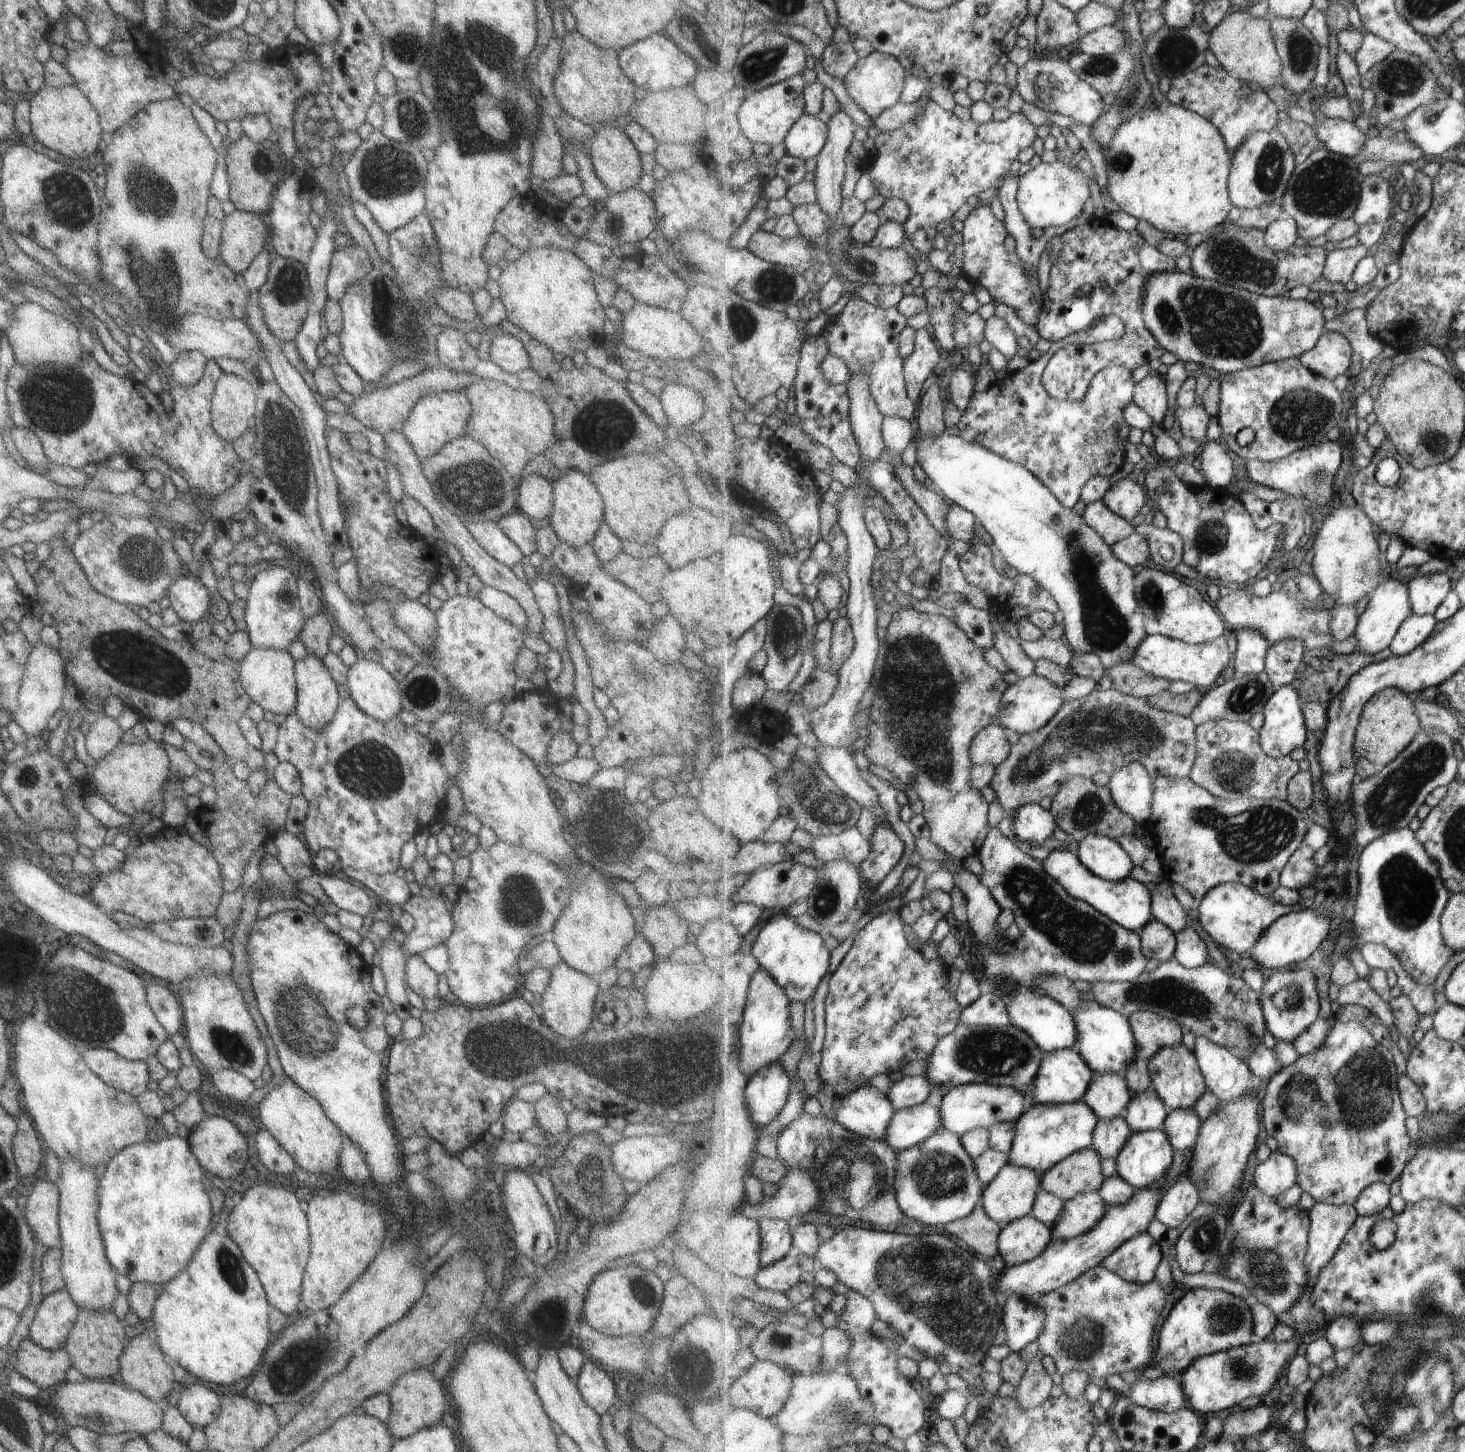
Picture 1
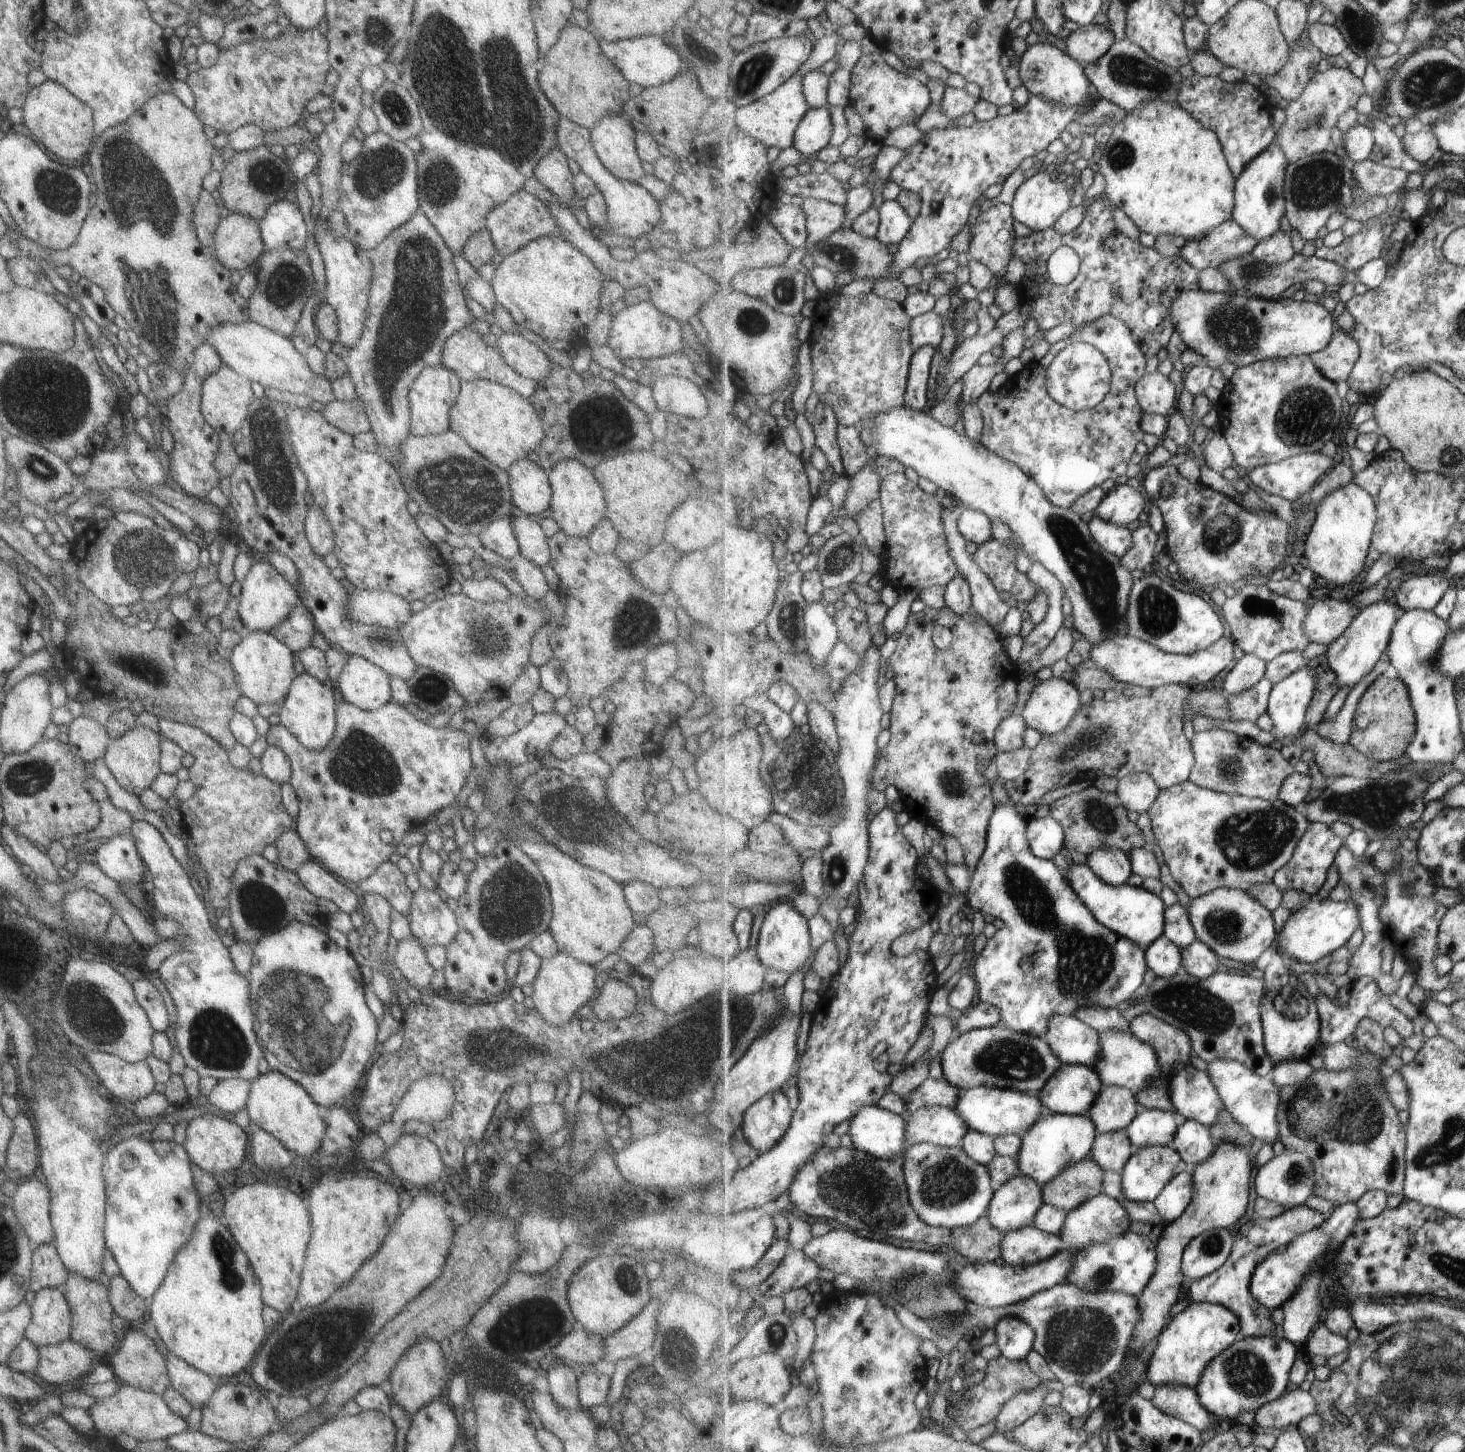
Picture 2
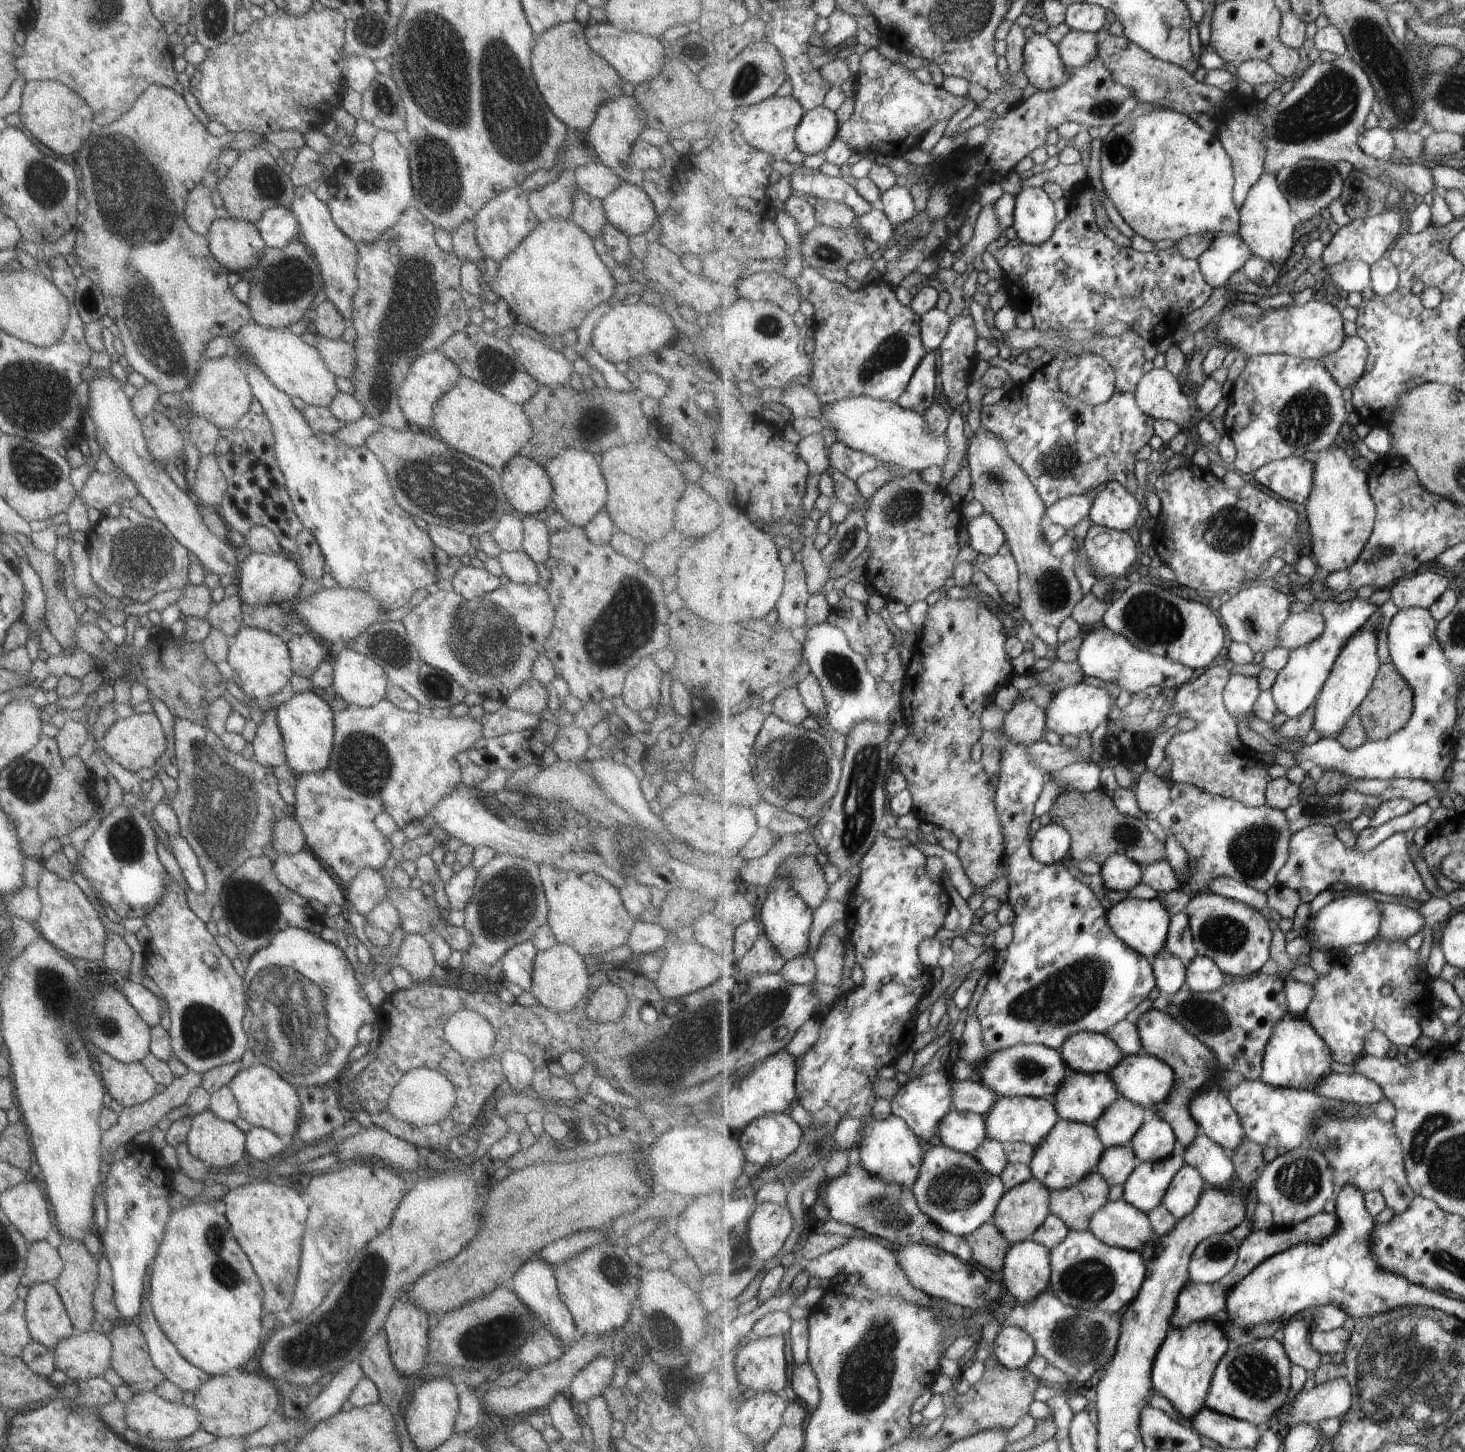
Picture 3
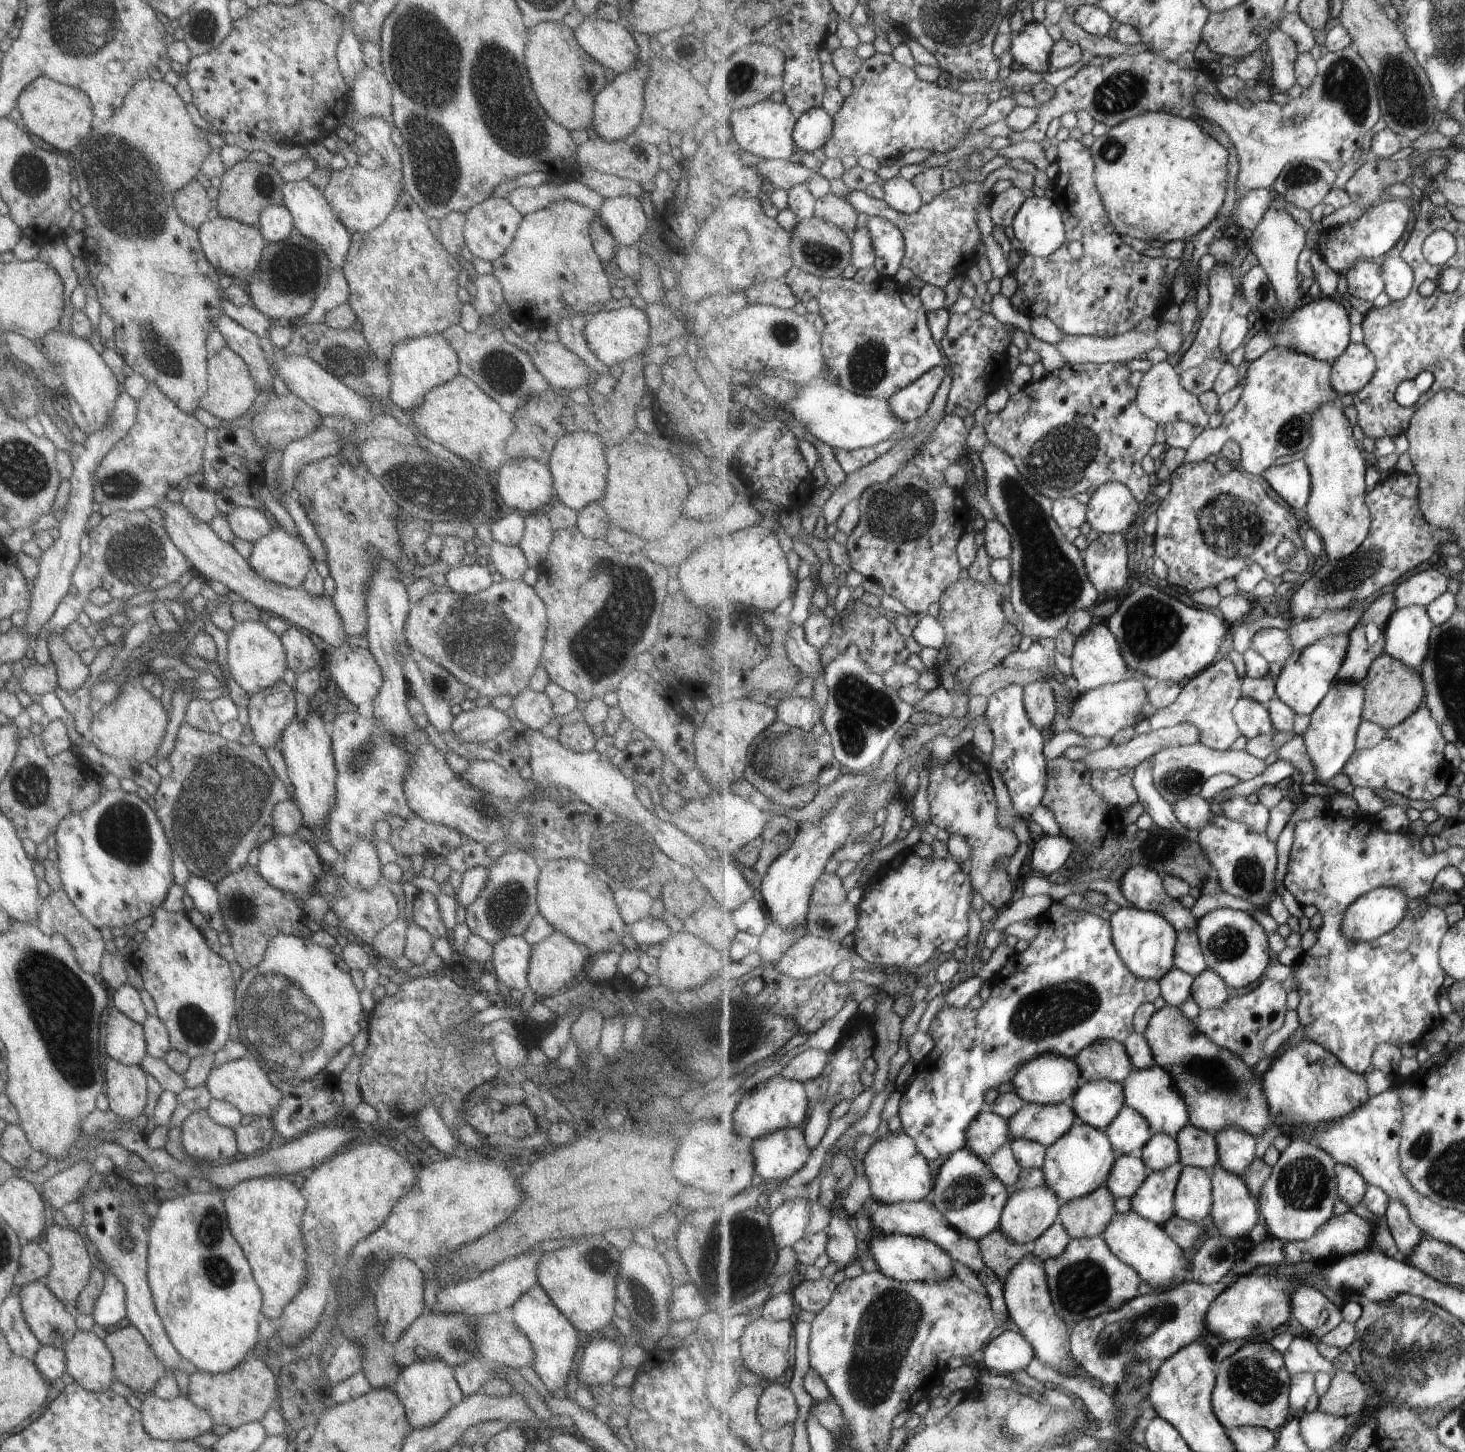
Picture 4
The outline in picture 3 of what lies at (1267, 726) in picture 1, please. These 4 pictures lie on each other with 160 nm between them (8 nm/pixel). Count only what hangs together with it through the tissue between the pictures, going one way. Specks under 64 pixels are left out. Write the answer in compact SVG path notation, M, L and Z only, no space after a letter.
M1289 586L1284 588L1301 602L1309 601L1312 608L1319 608L1326 618L1326 629L1316 641L1307 646L1296 648L1289 654L1289 661L1278 672L1276 683L1272 686L1272 693L1279 707L1289 719L1295 718L1309 710L1321 694L1345 641L1360 627L1367 624L1368 620L1379 610L1379 605L1371 599L1355 597L1350 601L1335 602L1325 598L1312 596L1309 591L1299 587Z

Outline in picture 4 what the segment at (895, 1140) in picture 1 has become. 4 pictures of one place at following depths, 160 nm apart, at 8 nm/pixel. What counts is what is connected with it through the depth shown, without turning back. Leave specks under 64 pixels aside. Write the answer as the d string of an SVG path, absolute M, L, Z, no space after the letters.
M981 1111L968 1130L966 1147L983 1160L994 1155L1001 1147L1013 1141L1008 1119L991 1111Z

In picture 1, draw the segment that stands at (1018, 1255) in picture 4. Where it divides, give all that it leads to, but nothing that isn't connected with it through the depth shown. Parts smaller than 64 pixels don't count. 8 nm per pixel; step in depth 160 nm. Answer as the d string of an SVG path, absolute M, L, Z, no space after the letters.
M981 1205L976 1208L976 1211L973 1212L971 1216L945 1225L945 1233L948 1236L953 1237L966 1249L969 1249L972 1253L975 1253L978 1257L983 1259L1000 1255L998 1240L1000 1239L1002 1230L1001 1226L985 1213L985 1210Z

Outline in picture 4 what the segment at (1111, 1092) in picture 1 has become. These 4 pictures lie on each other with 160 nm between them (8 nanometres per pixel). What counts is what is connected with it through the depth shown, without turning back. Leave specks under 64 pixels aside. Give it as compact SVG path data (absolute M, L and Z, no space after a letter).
M1128 1105L1119 1116L1106 1128L1113 1148L1121 1155L1141 1155L1144 1146L1153 1138L1155 1132L1148 1120Z

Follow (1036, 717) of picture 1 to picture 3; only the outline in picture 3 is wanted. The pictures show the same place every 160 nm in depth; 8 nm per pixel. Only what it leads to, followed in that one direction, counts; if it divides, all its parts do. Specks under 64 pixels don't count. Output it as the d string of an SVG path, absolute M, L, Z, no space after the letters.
M1085 683L1071 685L1063 690L1053 691L1046 710L1046 727L1059 734L1076 735L1082 732L1100 733L1109 725L1109 712L1115 702L1103 688L1093 687Z

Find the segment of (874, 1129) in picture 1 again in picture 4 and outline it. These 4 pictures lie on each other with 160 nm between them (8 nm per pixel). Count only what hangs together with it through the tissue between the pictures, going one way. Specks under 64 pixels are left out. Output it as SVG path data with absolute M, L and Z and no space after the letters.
M904 1130L887 1132L882 1139L875 1141L862 1162L871 1196L889 1204L927 1199L935 1184L929 1159L920 1151L916 1140Z

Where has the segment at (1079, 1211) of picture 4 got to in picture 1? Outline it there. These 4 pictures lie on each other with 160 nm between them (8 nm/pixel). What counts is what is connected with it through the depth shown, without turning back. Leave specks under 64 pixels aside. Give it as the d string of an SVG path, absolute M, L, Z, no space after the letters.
M1093 1146L1075 1152L1073 1156L1051 1168L1051 1171L1040 1175L1041 1187L1065 1202L1081 1194L1099 1192L1105 1182L1101 1159Z

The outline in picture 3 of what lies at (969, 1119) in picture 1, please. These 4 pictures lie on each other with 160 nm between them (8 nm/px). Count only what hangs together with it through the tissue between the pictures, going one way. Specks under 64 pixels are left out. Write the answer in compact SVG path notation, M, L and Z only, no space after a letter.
M1002 1096L983 1115L987 1120L988 1136L1002 1143L1022 1142L1038 1144L1052 1131L1052 1128L1059 1123L1059 1114L1052 1099L1036 1099L1030 1096Z

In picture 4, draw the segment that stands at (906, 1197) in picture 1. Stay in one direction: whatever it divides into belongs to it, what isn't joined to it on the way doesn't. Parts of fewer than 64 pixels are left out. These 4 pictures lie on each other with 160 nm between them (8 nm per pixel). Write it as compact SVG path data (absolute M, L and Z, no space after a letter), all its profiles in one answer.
M967 1147L960 1148L941 1164L928 1200L950 1222L954 1229L965 1236L980 1241L990 1232L1000 1228L1000 1220L1010 1192L985 1160Z

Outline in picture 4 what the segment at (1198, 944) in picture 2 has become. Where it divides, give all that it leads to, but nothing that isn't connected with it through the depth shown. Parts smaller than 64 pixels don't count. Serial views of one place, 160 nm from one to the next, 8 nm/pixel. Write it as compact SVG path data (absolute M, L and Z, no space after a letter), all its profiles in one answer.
M1209 968L1194 977L1192 998L1203 1010L1221 1008L1233 990L1223 977Z

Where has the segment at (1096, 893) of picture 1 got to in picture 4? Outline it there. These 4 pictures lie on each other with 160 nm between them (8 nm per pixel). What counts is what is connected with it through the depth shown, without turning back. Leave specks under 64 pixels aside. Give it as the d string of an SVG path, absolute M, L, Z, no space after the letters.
M1121 907L1111 914L1110 921L1121 958L1138 977L1160 981L1175 967L1178 930L1159 911Z

